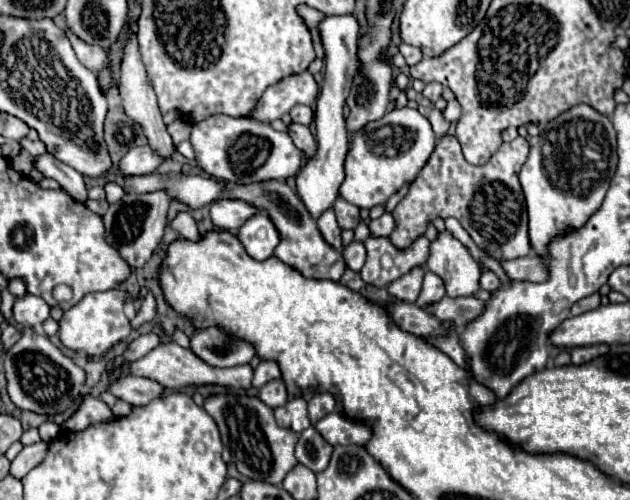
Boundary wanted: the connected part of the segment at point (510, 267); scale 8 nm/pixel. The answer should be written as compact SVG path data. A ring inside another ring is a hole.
M526 255L520 259L500 261L500 265L510 279L528 279L532 283L538 283L548 277L548 271L544 271L544 261L538 255Z

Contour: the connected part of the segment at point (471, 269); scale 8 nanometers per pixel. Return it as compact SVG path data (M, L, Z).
M450 231L438 233L438 239L430 243L426 269L444 279L448 297L474 295L480 289L478 263Z

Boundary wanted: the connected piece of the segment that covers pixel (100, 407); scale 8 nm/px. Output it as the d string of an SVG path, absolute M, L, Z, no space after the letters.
M84 395L82 403L74 411L74 415L62 423L62 429L82 431L84 427L88 427L92 423L102 423L102 421L108 421L108 419L114 419L110 407L102 399L98 399L98 397Z

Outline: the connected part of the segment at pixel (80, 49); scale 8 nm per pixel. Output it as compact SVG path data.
M58 13L58 15L54 17L54 23L66 33L66 37L70 39L70 43L72 43L72 47L74 47L74 51L76 51L76 55L78 55L78 59L80 59L80 63L82 63L84 67L88 67L90 71L100 71L100 67L104 67L104 63L108 63L106 51L104 51L100 45L88 45L88 43L84 43L84 41L66 25L64 13Z

